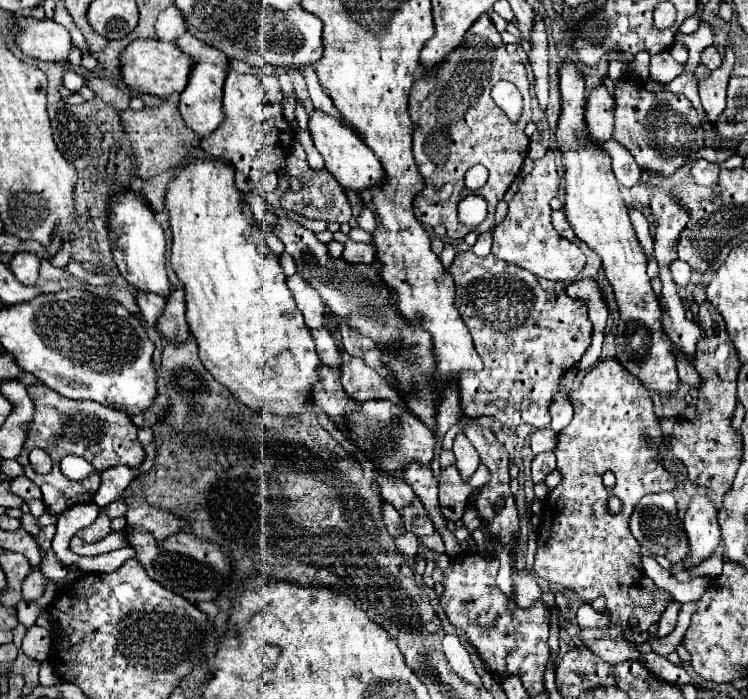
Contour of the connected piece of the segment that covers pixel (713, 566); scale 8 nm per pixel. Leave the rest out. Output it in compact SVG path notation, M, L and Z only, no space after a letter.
M720 542L718 548L716 549L715 553L702 562L697 567L694 567L691 571L680 571L680 572L672 572L672 576L676 578L678 581L685 582L688 581L694 577L697 577L699 575L708 574L715 578L716 576L719 576L722 573L723 570L723 561L722 561L722 549L723 543Z

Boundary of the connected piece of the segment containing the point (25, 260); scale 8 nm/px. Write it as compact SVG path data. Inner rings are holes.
M16 254L12 258L12 262L8 264L8 268L12 270L12 274L16 276L16 280L24 286L34 286L36 278L38 278L38 270L40 270L40 260L34 254Z

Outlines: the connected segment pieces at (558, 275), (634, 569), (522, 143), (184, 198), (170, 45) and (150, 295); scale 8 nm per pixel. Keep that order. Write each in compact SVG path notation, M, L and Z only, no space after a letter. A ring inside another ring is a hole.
M548 150L544 158L534 162L532 172L518 184L518 190L508 202L504 222L494 228L492 254L548 280L574 280L582 272L586 256L572 242L564 240L550 222L550 200L558 196L560 190L560 176L554 158L554 152Z
M606 358L598 362L582 380L580 388L570 394L570 400L574 404L574 418L564 432L558 434L558 448L556 448L556 460L558 470L562 474L562 482L550 490L548 498L544 500L542 510L542 526L538 530L538 548L534 558L534 574L554 582L566 590L572 590L578 602L594 602L598 596L606 598L604 614L610 616L610 624L606 628L580 628L580 638L586 644L590 652L600 656L608 664L620 664L626 660L640 660L640 652L636 652L634 644L624 642L626 630L648 630L650 624L656 624L662 616L662 612L668 606L670 594L662 588L652 592L654 602L650 606L638 606L630 600L630 588L642 588L642 554L640 544L630 532L630 516L634 512L634 506L640 498L646 494L658 494L658 492L672 492L676 488L676 472L666 468L660 458L660 442L662 442L662 428L658 424L658 418L654 414L652 398L648 390L642 386L642 382L632 376L616 358ZM604 472L612 472L616 476L616 484L612 488L612 496L616 496L622 502L622 510L618 514L612 514L608 508L610 492L606 490L602 476Z
M488 14L480 16L480 20L476 20L476 24L472 24L472 28L468 28L464 40L460 42L460 48L454 48L448 54L448 60L444 60L444 64L440 64L440 68L436 68L436 72L422 72L422 78L418 78L412 86L408 112L410 112L412 122L416 124L414 160L418 164L420 174L426 180L426 188L414 200L414 214L420 220L420 224L432 226L432 228L442 224L442 226L446 226L448 236L452 240L460 240L468 232L482 234L482 232L494 228L494 208L502 200L502 196L506 194L506 190L514 182L514 178L520 174L524 158L528 156L528 138L524 134L524 126L530 122L532 108L530 108L530 80L526 74L526 68L518 56L508 54L502 38L500 38L498 30L494 28ZM500 80L514 82L514 86L524 96L524 112L516 124L512 124L508 120L504 110L500 106L496 106L496 102L490 96L492 86ZM474 164L484 164L490 172L490 178L488 178L486 186L482 188L482 196L488 202L488 216L478 226L464 226L462 222L458 222L458 202L468 194L468 188L464 184L464 174Z
M196 158L194 162L180 166L180 170L176 172L176 176L168 182L166 188L166 210L168 210L168 222L170 222L170 230L172 230L172 256L170 256L170 264L176 272L176 276L180 278L180 282L184 284L184 292L186 292L186 316L188 316L188 326L192 336L198 342L198 354L200 354L200 362L204 364L204 368L220 382L224 384L242 404L246 404L252 410L270 410L272 414L280 416L280 418L298 418L306 412L306 408L310 406L310 398L312 398L312 386L318 382L316 376L316 368L320 364L316 348L314 348L314 340L310 336L308 326L304 324L302 312L296 308L294 298L286 286L286 276L284 270L278 262L278 256L268 248L266 244L266 232L256 224L254 214L250 210L250 206L244 200L244 194L236 188L234 182L234 166L230 162L222 162L222 160L208 160L208 158Z
M134 40L126 46L126 50L118 56L122 80L134 92L148 92L160 98L168 98L172 94L180 94L188 84L188 74L192 66L192 58L184 54L174 42L164 40Z
M138 290L138 296L136 296L136 302L138 302L138 308L144 316L144 320L154 326L158 316L164 312L164 306L166 306L166 298L164 296L156 296L154 292L140 292Z

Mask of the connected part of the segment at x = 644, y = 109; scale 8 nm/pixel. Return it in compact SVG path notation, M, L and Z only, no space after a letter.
M626 78L616 82L614 116L614 140L632 152L640 168L648 168L652 174L662 172L672 176L682 164L686 164L690 154L696 154L704 146L704 132L696 110L682 94L648 92L638 80Z

